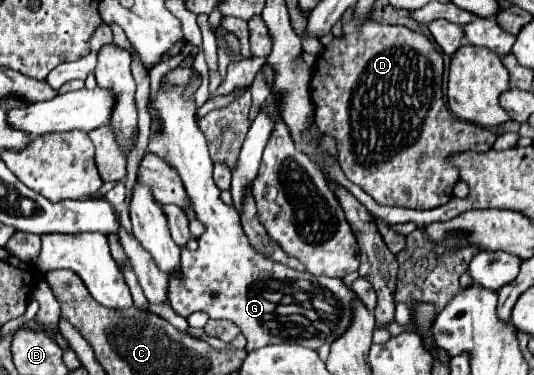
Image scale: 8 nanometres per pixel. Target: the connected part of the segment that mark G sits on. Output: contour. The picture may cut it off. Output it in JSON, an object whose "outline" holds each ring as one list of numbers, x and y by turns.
{"outline":[[193,64,169,70,161,78,159,90,155,94,149,94,149,102,147,102,151,118,159,120,159,128,155,132,151,132,149,150,179,172,179,176,185,184,185,190,191,198,197,220,201,220,205,224,205,234,197,240,199,248,195,252,181,250,181,264,179,264,181,276,169,278,169,288,167,288,169,304,183,318,201,310,201,312,207,312,211,318,235,322,247,338,247,348,245,348,247,352,259,350,269,344,281,344,281,342,299,344,299,346,307,346,311,350,319,350,323,344,331,344,331,342,335,342,335,338,341,338,345,334,347,326,351,324,351,314,353,314,351,302,355,300,355,294,337,278,313,276,309,272,293,270,285,264,265,258,255,248,251,248,251,244,239,224,239,212,233,206,227,206,221,202,221,198,219,198,221,192,215,186,213,176,211,176,213,162,207,152,207,140,203,138,201,130,195,124,195,110,197,110,195,94,191,94,191,96,185,94,185,90,191,84,195,74,201,80,201,74,193,68]]}

